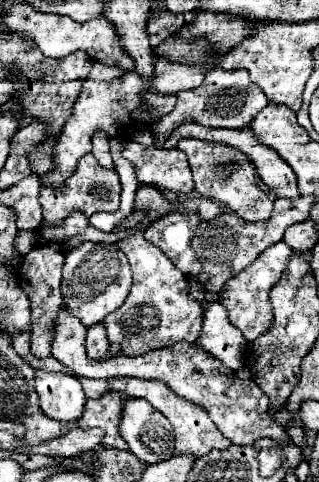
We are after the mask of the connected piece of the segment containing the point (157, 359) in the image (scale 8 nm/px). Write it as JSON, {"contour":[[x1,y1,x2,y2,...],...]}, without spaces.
{"contour":[[67,308,59,310,59,318,55,324,55,340,53,340,53,358,57,358,61,364,65,364,69,370,73,370,77,376,87,376,87,378,141,378,141,380,161,380,167,384,177,396,185,400,193,400,193,404,201,406,207,410,211,420,217,424,217,428,223,432,225,438,229,438,233,444,253,444,259,438,267,436,271,440,279,440,279,444,289,438,289,434,269,418,269,398,261,388,250,380,241,380,236,372,231,368,225,368,217,358,205,356,197,344,187,344,187,342,177,342,171,348,161,350,151,350,139,356,117,356,117,358,107,358,107,360,89,360,85,356,85,334,87,328,75,318,69,316]]}

